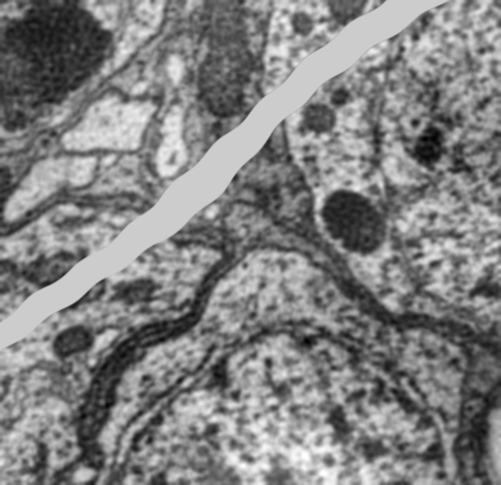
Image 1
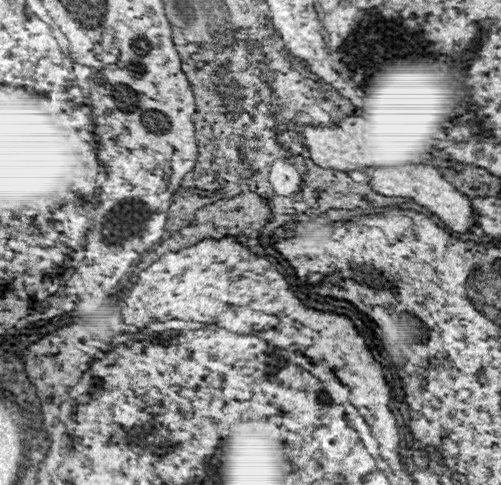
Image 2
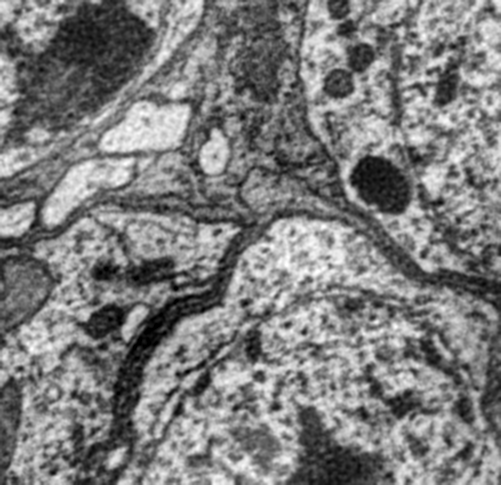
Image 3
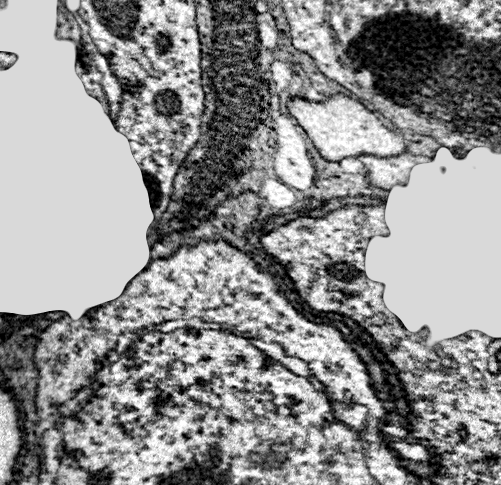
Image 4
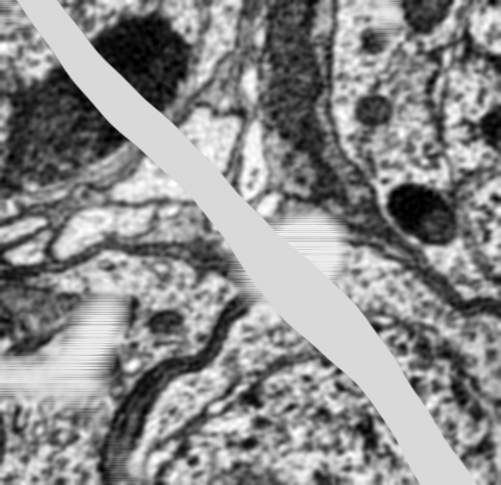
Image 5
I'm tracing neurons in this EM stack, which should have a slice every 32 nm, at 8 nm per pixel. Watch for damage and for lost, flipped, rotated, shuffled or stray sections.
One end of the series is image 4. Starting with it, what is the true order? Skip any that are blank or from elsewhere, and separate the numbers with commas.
4, 5, 1, 3, 2

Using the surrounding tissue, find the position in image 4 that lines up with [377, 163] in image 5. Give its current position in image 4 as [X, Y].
[168, 151]

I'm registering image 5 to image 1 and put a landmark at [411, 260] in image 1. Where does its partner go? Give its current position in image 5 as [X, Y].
[480, 245]

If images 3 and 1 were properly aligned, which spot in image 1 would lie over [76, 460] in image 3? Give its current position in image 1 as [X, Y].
[39, 479]

